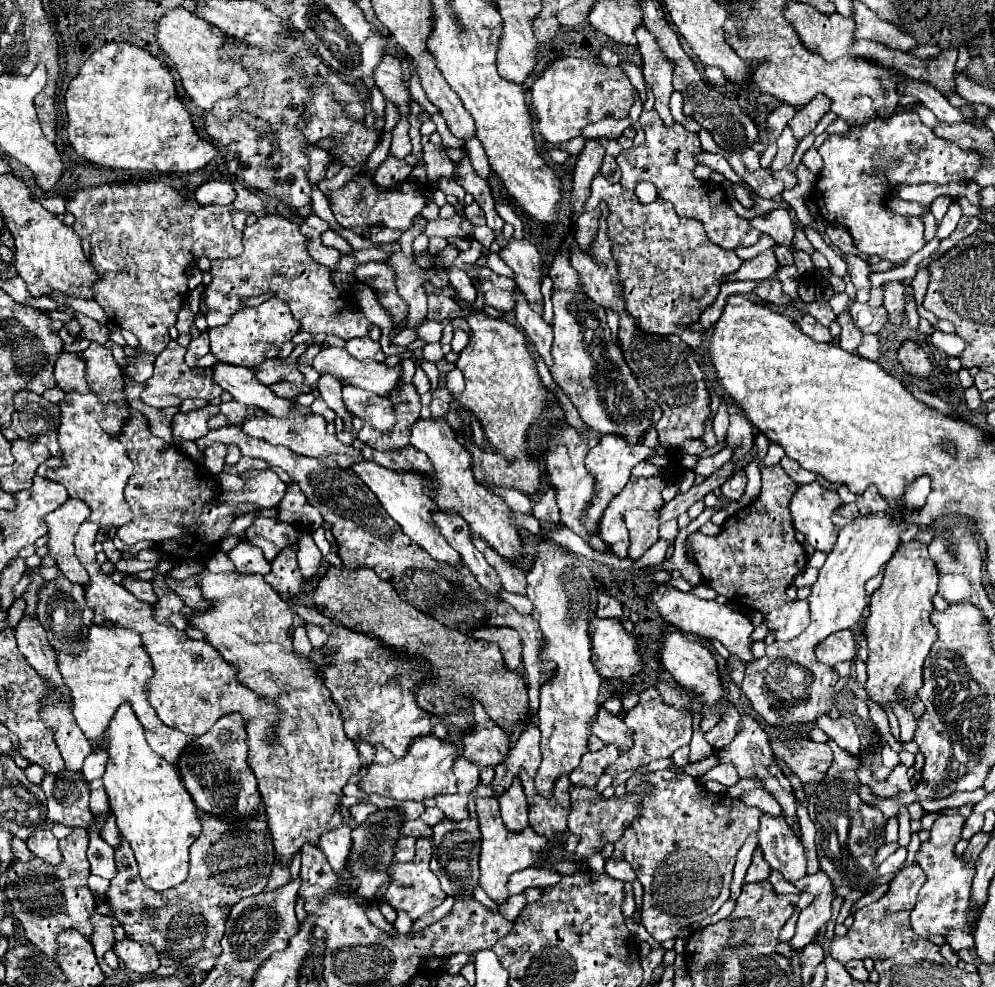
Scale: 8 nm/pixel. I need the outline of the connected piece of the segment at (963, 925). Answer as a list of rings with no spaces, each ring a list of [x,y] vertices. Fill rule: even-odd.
[[[942,815],[940,819],[936,819],[936,823],[932,825],[932,831],[930,831],[930,841],[922,843],[920,853],[916,857],[916,861],[920,863],[920,867],[928,875],[928,881],[920,889],[918,903],[910,915],[912,929],[920,937],[928,937],[934,933],[944,935],[948,929],[962,929],[962,931],[972,933],[972,929],[968,929],[966,921],[968,921],[970,885],[972,885],[972,879],[976,875],[976,869],[974,869],[974,865],[964,863],[954,853],[956,843],[962,839],[964,821],[966,819],[962,815]]]

